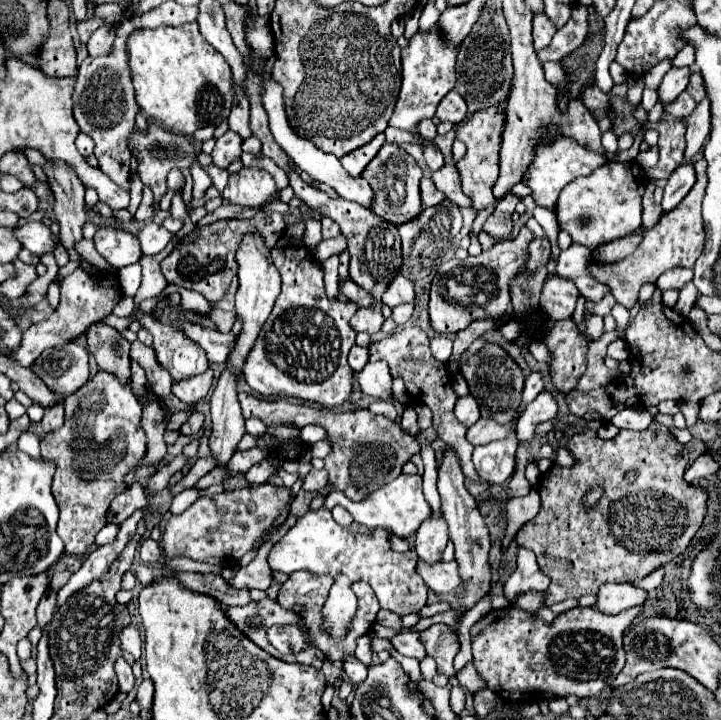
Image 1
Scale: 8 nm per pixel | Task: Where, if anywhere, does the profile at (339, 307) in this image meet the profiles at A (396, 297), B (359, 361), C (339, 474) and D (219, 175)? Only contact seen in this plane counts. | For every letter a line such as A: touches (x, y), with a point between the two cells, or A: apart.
A: apart
B: touches (347, 360)
C: touches (328, 407)
D: apart

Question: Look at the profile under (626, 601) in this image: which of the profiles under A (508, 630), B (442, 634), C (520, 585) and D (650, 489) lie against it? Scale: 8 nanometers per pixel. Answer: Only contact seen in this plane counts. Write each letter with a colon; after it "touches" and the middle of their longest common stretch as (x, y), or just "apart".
A: touches (615, 613)
B: apart
C: apart
D: touches (612, 582)

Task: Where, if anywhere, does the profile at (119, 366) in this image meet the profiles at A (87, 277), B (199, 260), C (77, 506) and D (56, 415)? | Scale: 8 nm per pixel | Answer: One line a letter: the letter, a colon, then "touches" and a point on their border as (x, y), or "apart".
A: touches (92, 324)
B: apart
C: touches (114, 375)
D: apart

